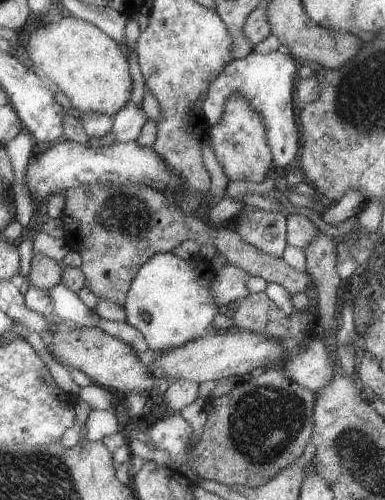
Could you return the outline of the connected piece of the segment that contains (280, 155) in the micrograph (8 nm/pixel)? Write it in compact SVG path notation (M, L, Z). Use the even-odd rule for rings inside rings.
M253 51L247 57L233 60L215 80L211 81L207 99L203 101L204 118L210 126L217 125L223 118L224 100L235 93L241 93L251 103L251 107L263 117L274 166L286 169L299 151L299 130L293 111L293 85L298 71L294 59L290 55L282 55L279 52L261 55Z

